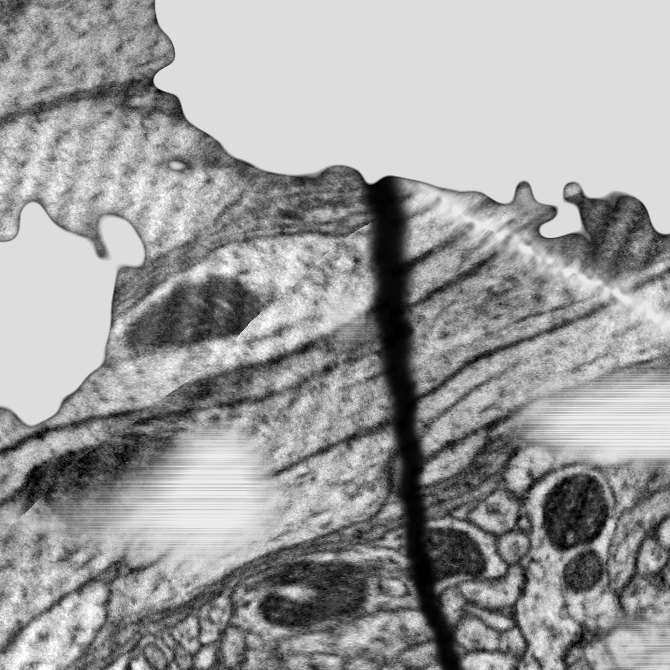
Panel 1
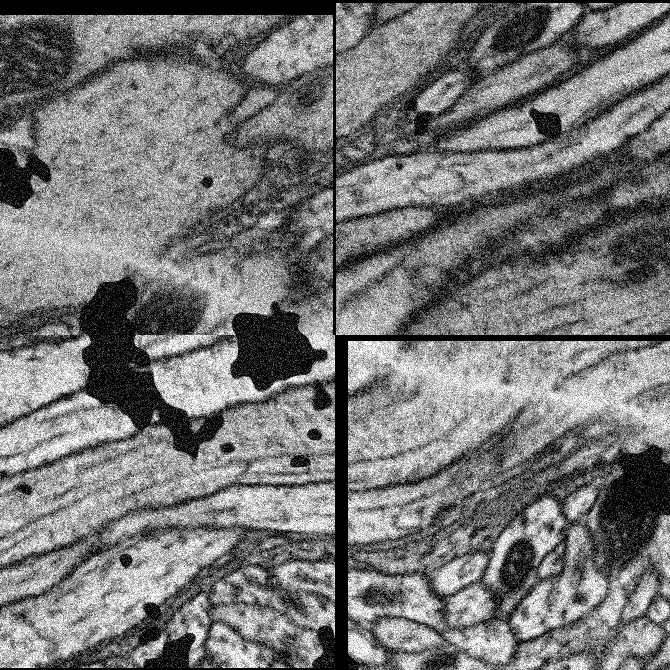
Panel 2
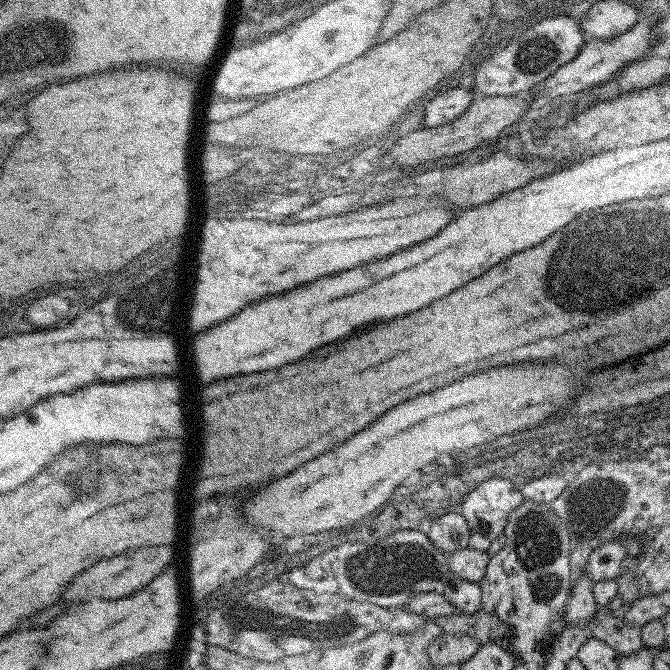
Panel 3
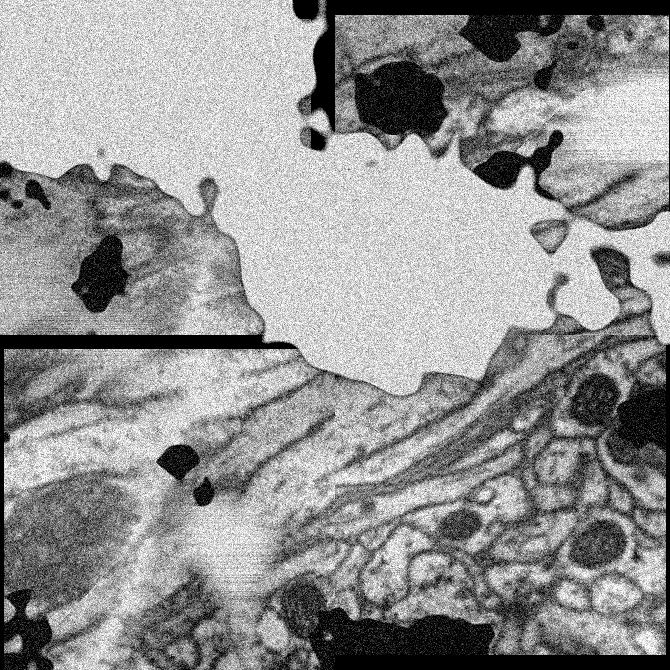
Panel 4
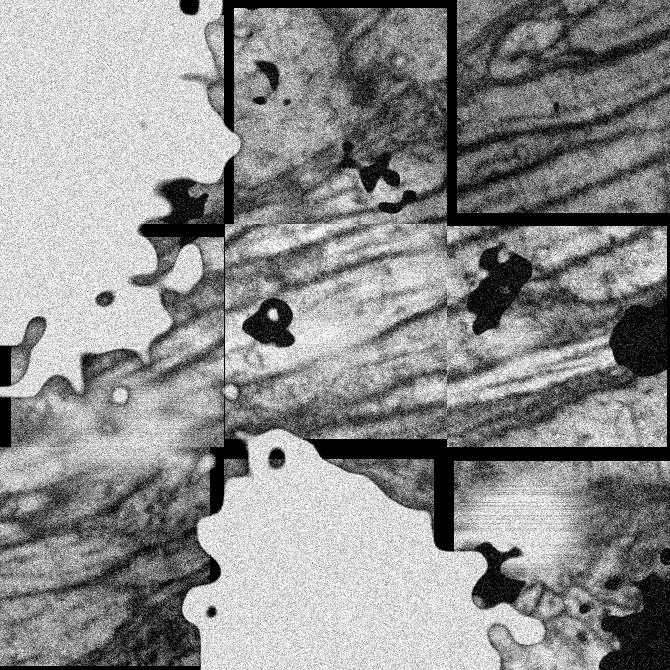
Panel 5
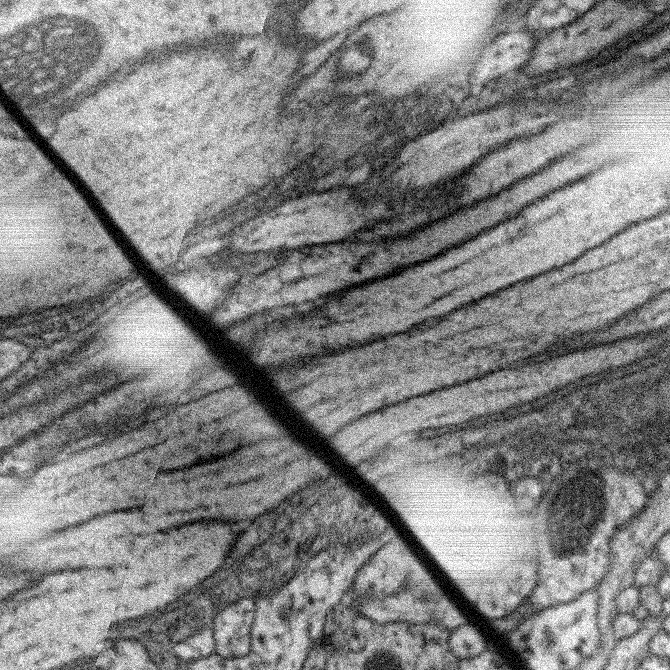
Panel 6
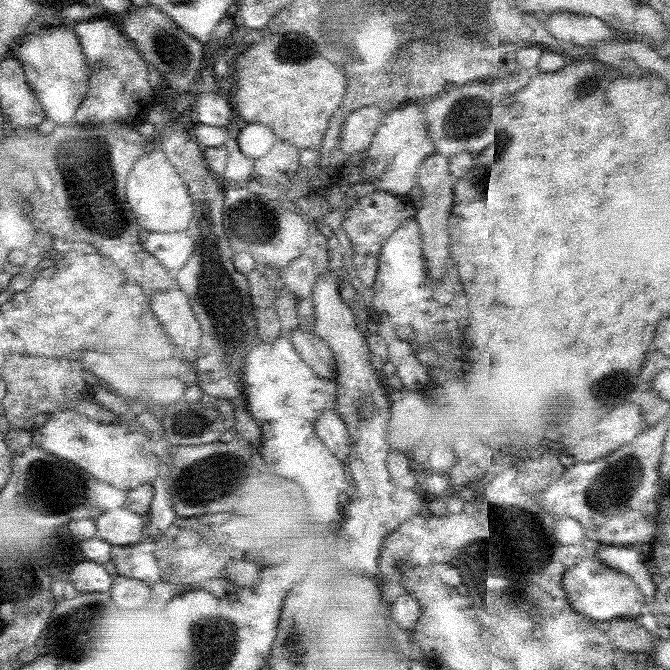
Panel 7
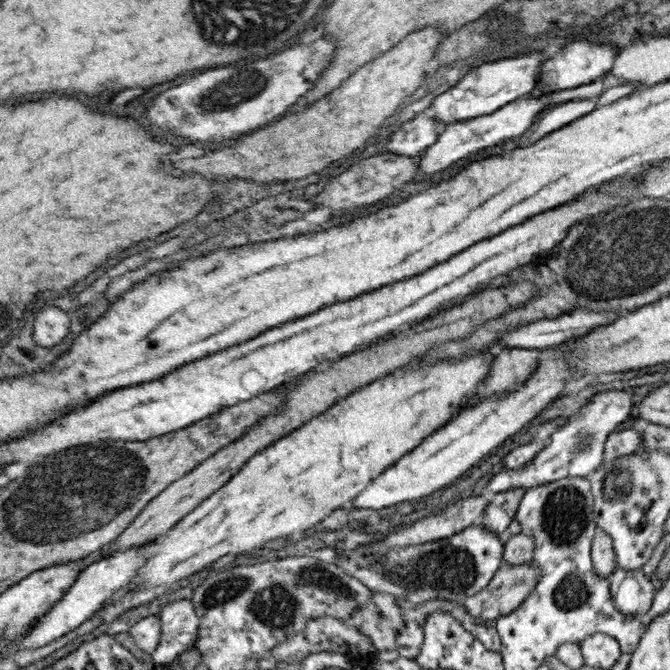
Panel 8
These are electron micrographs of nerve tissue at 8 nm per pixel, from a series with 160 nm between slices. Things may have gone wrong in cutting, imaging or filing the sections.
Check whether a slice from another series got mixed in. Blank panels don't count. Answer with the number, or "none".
7

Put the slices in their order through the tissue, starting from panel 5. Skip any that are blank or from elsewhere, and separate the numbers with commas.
5, 6, 2, 3, 1, 8, 4

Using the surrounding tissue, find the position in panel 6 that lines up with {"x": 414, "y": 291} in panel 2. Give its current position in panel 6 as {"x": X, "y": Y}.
{"x": 398, "y": 299}

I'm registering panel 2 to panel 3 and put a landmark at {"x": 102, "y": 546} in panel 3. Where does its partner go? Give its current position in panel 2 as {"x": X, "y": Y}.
{"x": 69, "y": 534}

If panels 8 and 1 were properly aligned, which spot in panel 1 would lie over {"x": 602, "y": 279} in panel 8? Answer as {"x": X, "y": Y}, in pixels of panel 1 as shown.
{"x": 599, "y": 253}

